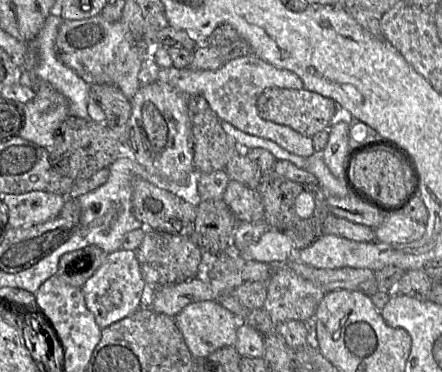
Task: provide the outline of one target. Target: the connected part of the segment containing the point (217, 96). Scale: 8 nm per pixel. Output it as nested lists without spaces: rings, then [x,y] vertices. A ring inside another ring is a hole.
[[[151,48],[146,53],[146,66],[139,72],[141,85],[163,82],[185,95],[201,95],[218,119],[232,124],[247,134],[271,140],[290,153],[308,158],[315,153],[312,137],[304,136],[292,128],[262,119],[257,113],[257,100],[268,88],[303,89],[302,80],[293,72],[280,69],[254,54],[229,61],[217,70],[195,70],[190,67],[161,68],[151,57]]]

